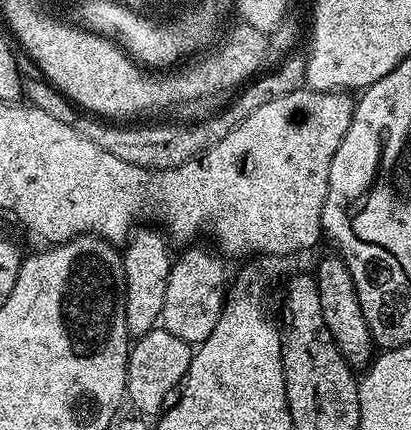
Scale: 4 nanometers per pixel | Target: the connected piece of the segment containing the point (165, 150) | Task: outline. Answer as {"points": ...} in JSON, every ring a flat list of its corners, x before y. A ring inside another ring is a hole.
{"points":[[292,52,270,71,256,76,230,104,220,109,218,113,206,119,196,120,194,123,174,124,173,131,177,134,179,143,173,144,163,143,155,138,153,130,142,129,142,124,139,123,108,123,94,115,84,115,58,89,48,85,46,80,38,80,28,80,25,85,26,100,34,108,45,111,45,115,53,115,53,119,61,119,61,123,65,123,65,127,73,127,73,131,77,131,81,139,89,139,89,143,101,147,101,151,114,155,124,163,133,163,144,171,162,171,175,169,189,159,200,157,203,152,209,151,209,147,217,147,217,143,221,143,221,139,225,139,225,135,229,135,233,127,249,119,249,115,257,111,257,107,261,107,264,103,273,103,273,99,281,99,293,91,304,88,305,57,302,52]]}

